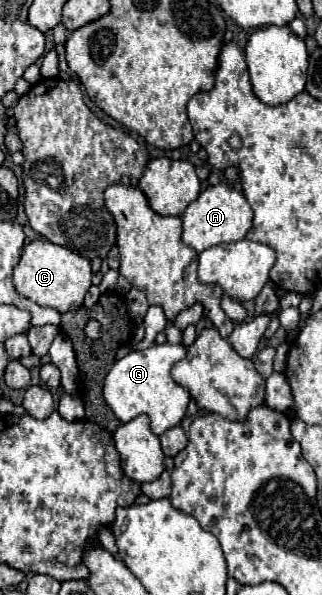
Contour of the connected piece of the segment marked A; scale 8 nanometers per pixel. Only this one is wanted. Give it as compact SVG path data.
M219 183L219 185L209 185L205 191L201 191L199 197L187 205L181 221L183 221L183 241L197 253L201 253L213 245L243 239L251 229L253 211L239 189Z

